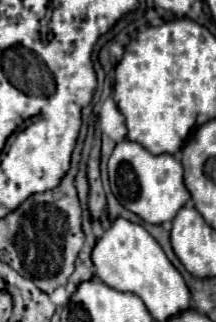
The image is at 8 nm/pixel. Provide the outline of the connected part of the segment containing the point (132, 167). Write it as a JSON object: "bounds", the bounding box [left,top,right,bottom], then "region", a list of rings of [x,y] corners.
{"bounds":[109,140,189,224],"region":[[[123,140],[115,146],[109,158],[109,182],[115,198],[147,224],[171,222],[187,204],[189,190],[183,182],[183,166],[171,154],[153,156],[141,144]]]}

